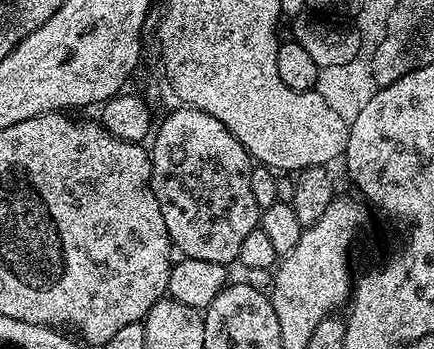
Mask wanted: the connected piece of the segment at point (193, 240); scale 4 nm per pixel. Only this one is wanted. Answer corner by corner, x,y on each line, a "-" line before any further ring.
184,105
178,106
178,111
173,111
165,120
158,122
155,127
155,134
152,136
151,158
153,160
153,192
155,193
155,201
159,201
159,209
163,213
163,221
167,225
167,233
169,234
169,242
174,248
186,259
197,258
199,261
211,261
224,265
233,265
237,263
239,257
239,248
242,247
247,233
258,230
259,227
259,209
255,205
255,196
251,194
251,173
253,167
249,158
248,151
245,146
233,134
224,127
219,121
215,121
215,117
211,117
207,113
203,113
194,107

